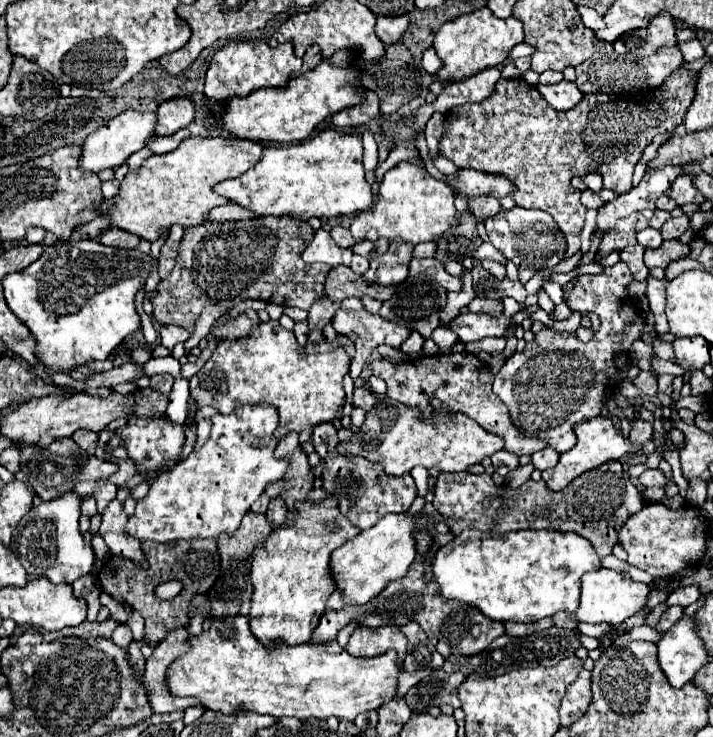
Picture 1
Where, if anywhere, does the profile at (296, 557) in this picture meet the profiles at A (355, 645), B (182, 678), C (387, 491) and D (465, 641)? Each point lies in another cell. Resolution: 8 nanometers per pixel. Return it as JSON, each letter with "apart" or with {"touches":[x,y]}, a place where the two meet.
{"A":"apart","B":{"touches":[273,642]},"C":{"touches":[352,523]},"D":{"touches":[315,627]}}

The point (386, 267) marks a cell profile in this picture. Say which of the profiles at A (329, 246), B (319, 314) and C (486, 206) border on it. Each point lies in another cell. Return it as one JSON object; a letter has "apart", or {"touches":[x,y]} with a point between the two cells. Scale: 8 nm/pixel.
{"A":"apart","B":"apart","C":"apart"}

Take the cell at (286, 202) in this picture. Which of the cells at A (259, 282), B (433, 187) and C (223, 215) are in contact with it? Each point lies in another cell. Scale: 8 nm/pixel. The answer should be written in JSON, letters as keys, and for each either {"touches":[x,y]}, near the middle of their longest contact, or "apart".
{"A":{"touches":[281,215]},"B":{"touches":[367,208]},"C":{"touches":[243,207]}}

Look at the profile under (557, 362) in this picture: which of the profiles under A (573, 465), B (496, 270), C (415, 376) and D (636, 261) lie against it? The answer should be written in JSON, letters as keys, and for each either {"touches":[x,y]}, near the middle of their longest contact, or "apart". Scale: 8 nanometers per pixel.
{"A":{"touches":[575,432]},"B":"apart","C":{"touches":[511,416]},"D":{"touches":[628,268]}}

